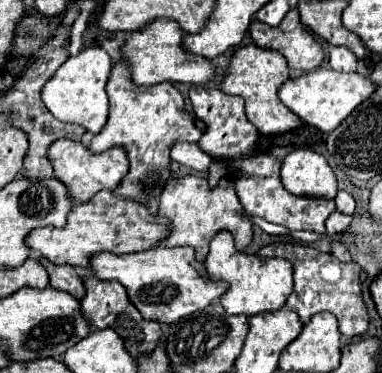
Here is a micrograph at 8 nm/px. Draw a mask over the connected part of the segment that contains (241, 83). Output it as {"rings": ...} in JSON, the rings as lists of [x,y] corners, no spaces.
{"rings":[[[248,43],[238,51],[234,51],[228,65],[228,73],[224,75],[220,89],[226,95],[238,95],[246,101],[246,117],[258,127],[262,135],[286,133],[302,125],[300,117],[290,113],[278,99],[278,89],[288,77],[290,77],[290,69],[286,65],[286,59],[278,51],[262,49],[254,43]]]}

